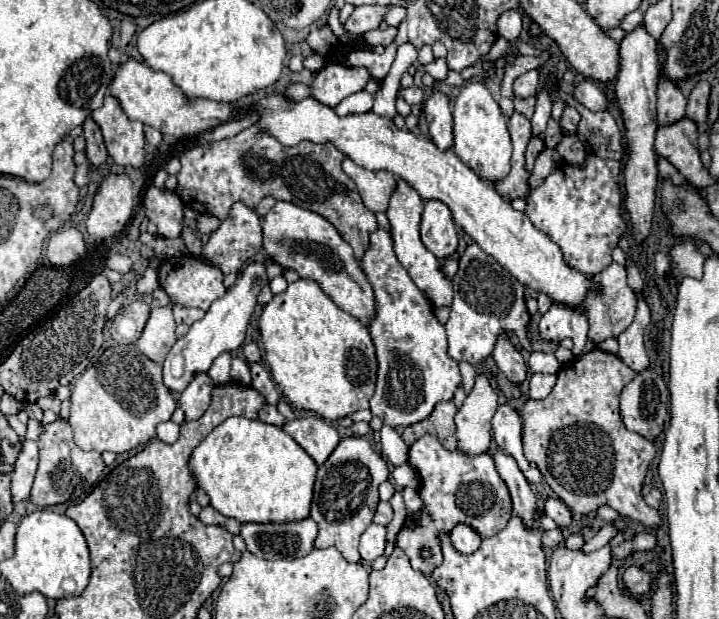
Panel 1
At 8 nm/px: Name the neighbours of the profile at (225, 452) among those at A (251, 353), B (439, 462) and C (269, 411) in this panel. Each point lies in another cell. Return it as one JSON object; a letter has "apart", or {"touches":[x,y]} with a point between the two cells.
{"A":"apart","B":"apart","C":{"touches":[268,423]}}

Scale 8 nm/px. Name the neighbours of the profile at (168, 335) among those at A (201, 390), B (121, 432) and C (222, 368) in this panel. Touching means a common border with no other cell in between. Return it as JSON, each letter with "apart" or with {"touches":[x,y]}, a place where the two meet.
{"A":"apart","B":{"touches":[147,356]},"C":"apart"}

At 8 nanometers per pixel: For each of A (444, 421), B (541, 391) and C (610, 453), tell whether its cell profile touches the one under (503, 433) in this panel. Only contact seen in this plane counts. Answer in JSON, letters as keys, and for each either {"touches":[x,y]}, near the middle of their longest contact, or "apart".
{"A":"apart","B":"apart","C":{"touches":[521,439]}}

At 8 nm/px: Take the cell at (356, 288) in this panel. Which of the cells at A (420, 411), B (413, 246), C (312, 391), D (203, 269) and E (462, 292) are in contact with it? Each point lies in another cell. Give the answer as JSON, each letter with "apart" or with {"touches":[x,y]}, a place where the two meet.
{"A":{"touches":[371,289]},"B":"apart","C":{"touches":[333,300]},"D":"apart","E":"apart"}

